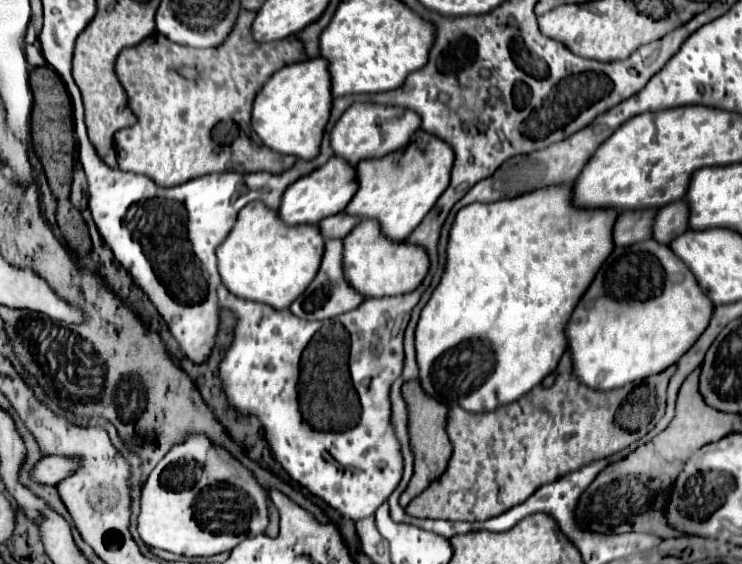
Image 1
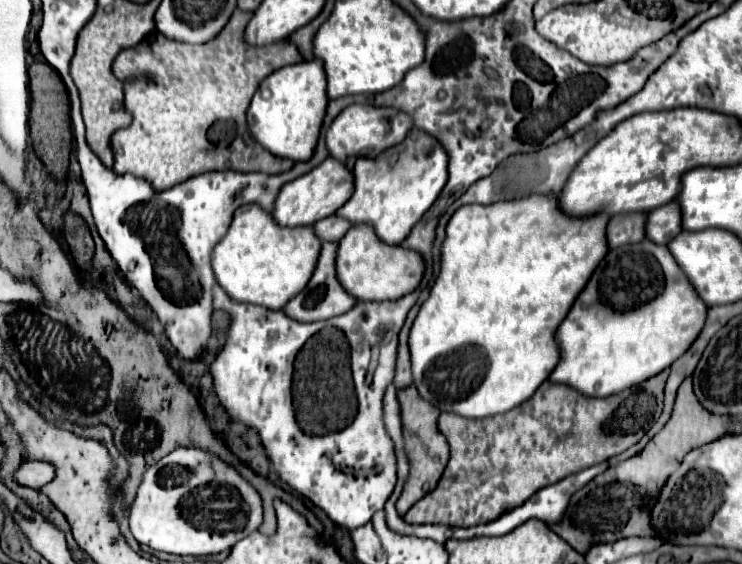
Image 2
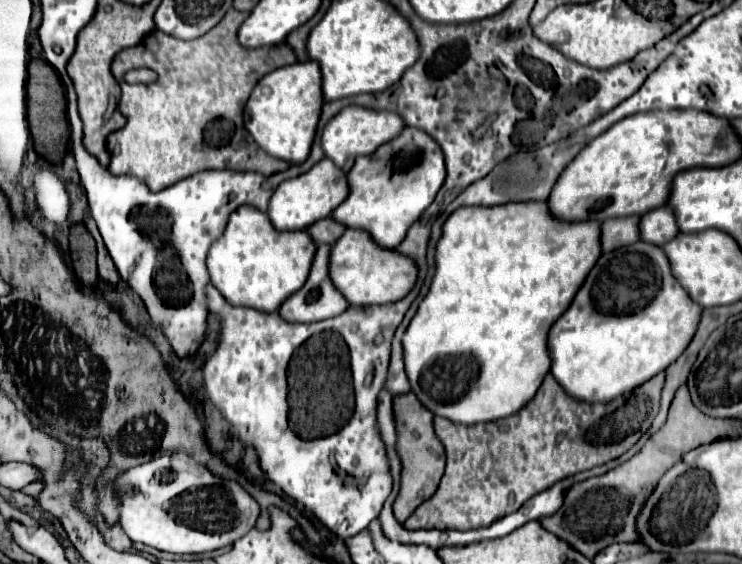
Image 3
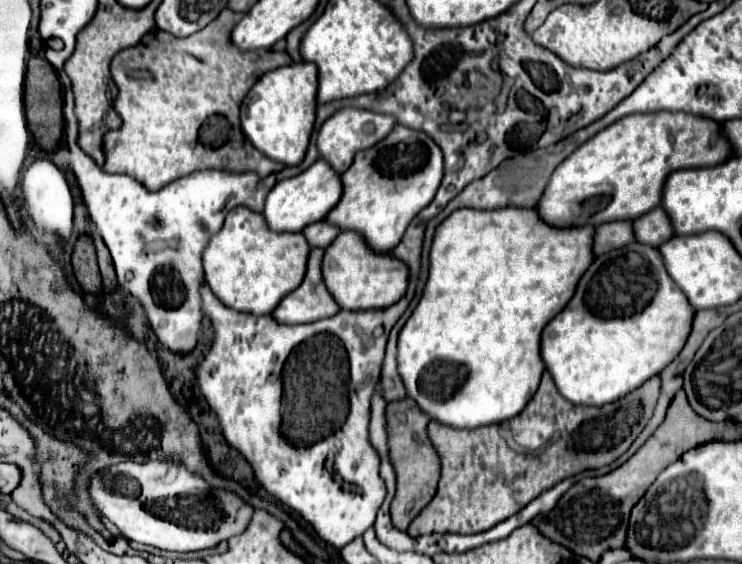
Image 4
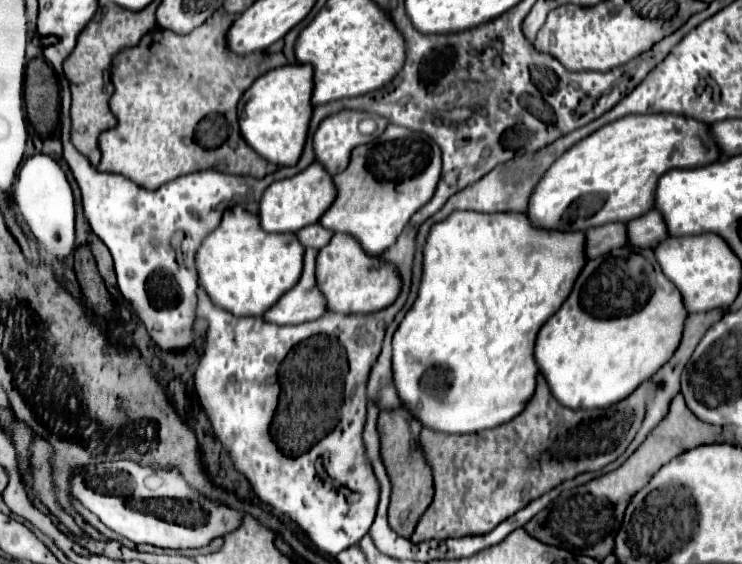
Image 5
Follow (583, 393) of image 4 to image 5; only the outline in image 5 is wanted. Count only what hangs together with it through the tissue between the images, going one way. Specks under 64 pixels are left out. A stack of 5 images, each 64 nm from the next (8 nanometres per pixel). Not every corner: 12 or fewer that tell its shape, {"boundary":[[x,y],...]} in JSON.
{"boundary":[[654,250],[588,260],[536,340],[562,406],[672,358],[686,308]]}

